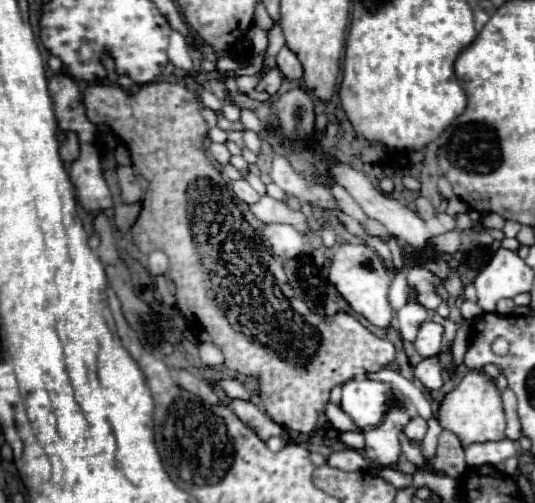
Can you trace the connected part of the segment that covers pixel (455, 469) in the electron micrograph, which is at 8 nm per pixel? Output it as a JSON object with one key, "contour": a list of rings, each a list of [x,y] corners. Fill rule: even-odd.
{"contour":[[[443,430],[439,436],[437,456],[431,462],[425,462],[429,470],[443,470],[451,478],[461,478],[467,472],[465,450],[461,448],[459,438],[453,432]]]}

